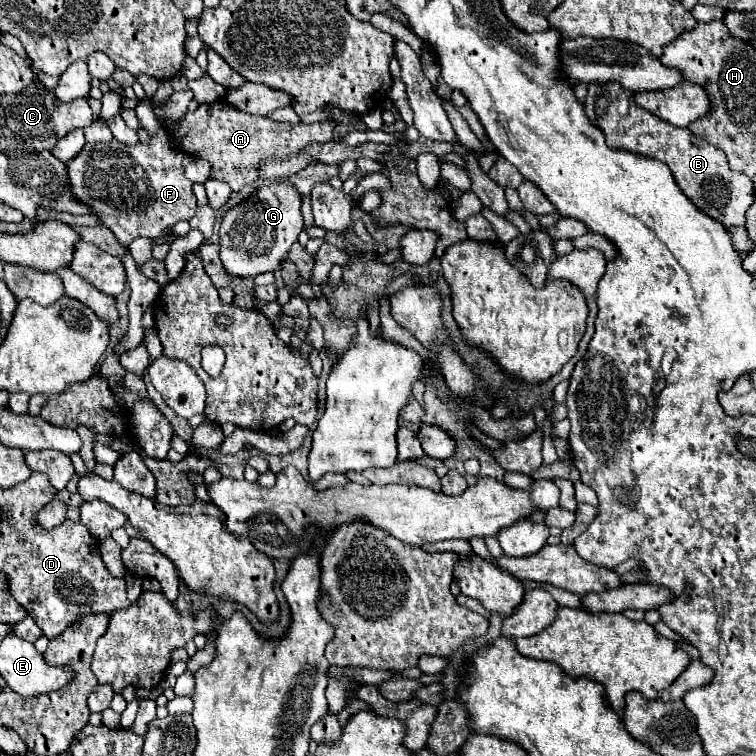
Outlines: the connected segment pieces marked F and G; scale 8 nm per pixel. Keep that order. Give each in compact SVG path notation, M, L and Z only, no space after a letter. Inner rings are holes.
M149 98L140 102L135 112L150 134L150 142L138 142L136 146L124 146L116 140L88 142L76 158L66 162L72 196L92 206L96 220L108 226L122 246L130 246L140 236L138 228L154 228L154 222L158 222L158 228L168 228L178 220L190 220L196 212L192 182L184 176L184 152L172 146L168 134L158 126Z
M288 180L278 184L260 186L254 194L230 208L222 218L220 232L220 260L224 268L234 276L258 276L264 272L276 272L288 258L290 246L304 230L304 218L300 212L302 196Z

